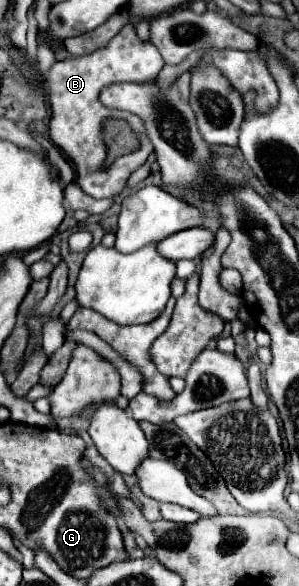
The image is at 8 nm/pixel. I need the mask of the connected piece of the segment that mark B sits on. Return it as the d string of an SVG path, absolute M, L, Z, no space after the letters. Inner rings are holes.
M125 25L103 49L77 57L77 59L65 59L57 61L51 71L47 73L47 81L51 87L49 105L51 105L51 141L61 147L76 166L77 184L87 195L95 199L111 198L119 195L123 187L127 185L127 179L133 171L137 171L149 157L151 141L145 133L145 125L141 117L135 117L131 113L123 111L109 111L99 103L101 90L109 83L123 83L123 81L135 81L135 83L151 83L161 67L165 65L163 57L159 57L159 51L151 43L143 43L137 39L133 25ZM105 119L125 119L141 137L141 149L117 157L113 165L105 171L101 171L101 165L107 157L107 147L101 141L101 125Z

